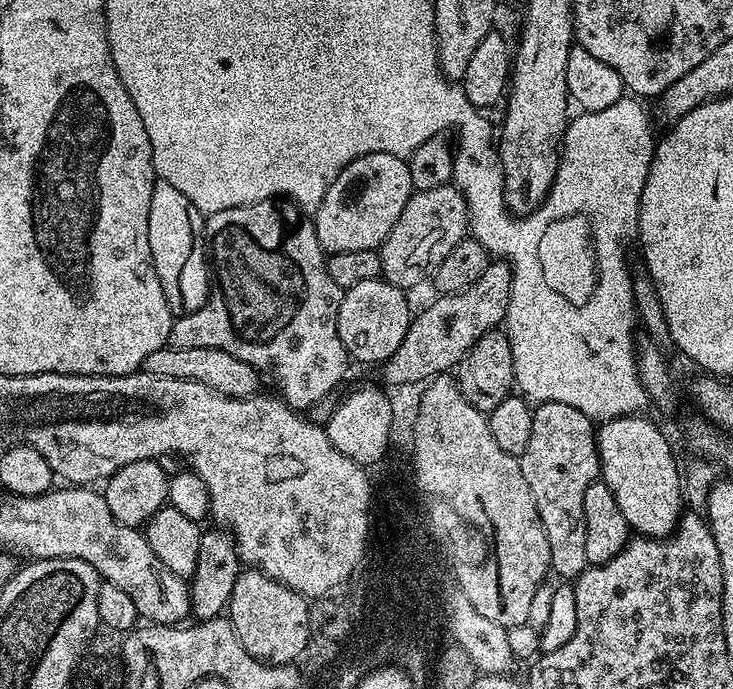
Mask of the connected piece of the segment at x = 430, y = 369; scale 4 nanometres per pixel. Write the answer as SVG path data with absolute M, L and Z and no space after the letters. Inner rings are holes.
M492 262L476 284L455 294L440 294L425 313L412 316L402 346L384 361L382 371L388 386L424 384L455 369L460 360L488 332L499 329L508 319L512 293L512 266L507 262Z

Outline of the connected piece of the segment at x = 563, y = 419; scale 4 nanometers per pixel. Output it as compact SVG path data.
M540 402L532 414L530 442L526 442L526 451L518 457L522 478L526 478L526 486L530 486L546 530L546 542L550 542L550 569L564 582L575 581L589 567L582 498L586 498L586 486L597 483L600 476L596 433L594 422L582 414L582 410L562 402Z

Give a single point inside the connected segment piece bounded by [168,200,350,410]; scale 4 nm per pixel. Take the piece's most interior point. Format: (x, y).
(278, 305)

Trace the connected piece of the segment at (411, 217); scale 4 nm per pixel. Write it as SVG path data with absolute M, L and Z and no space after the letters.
M454 184L438 186L433 190L413 191L402 214L398 216L394 229L390 230L378 249L383 279L405 290L429 279L450 250L467 237L469 228L468 207L464 195Z

